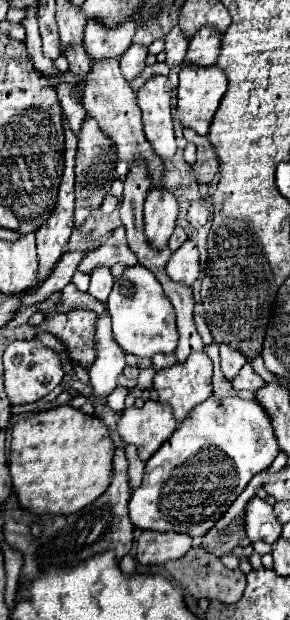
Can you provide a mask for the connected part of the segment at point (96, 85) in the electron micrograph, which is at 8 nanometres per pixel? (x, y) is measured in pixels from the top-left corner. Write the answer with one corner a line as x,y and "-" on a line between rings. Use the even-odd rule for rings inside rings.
95,60
91,66
91,72
85,78
85,110
91,114
99,124
101,130
109,134
109,138
117,146
117,154
121,160
133,162
135,158
143,158
149,166
151,172
151,182
161,182
163,178
163,162
161,158
153,152
151,144
147,142
143,134
143,124
141,124
141,110
135,102
135,92
129,86
129,82
121,76
119,70
119,60

